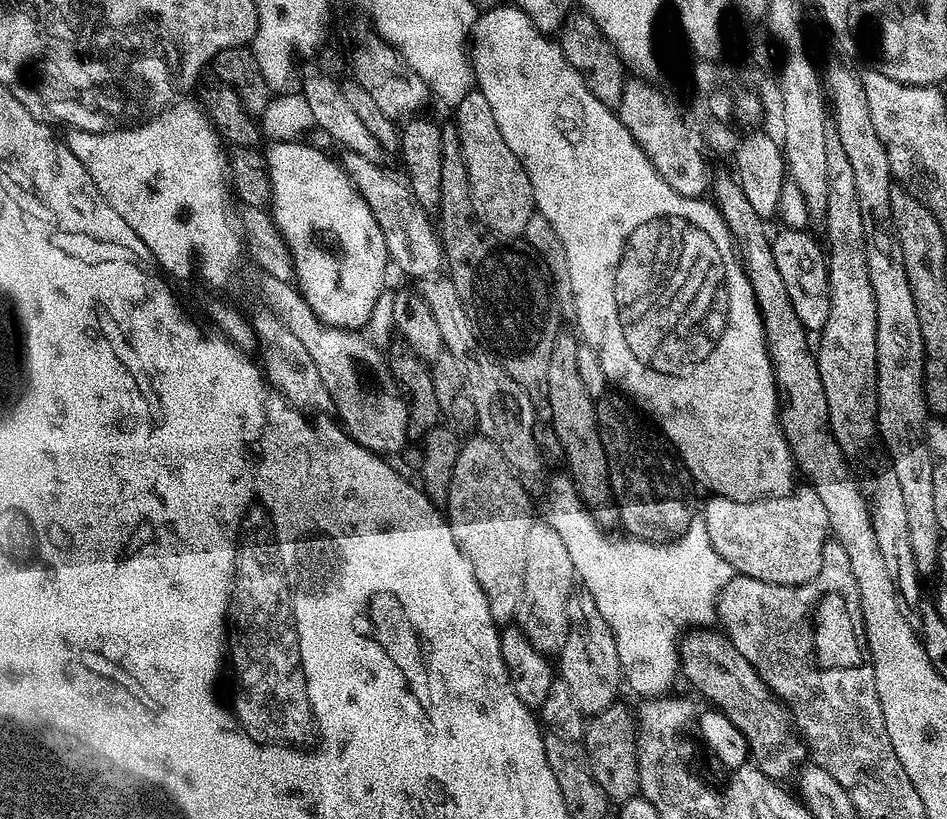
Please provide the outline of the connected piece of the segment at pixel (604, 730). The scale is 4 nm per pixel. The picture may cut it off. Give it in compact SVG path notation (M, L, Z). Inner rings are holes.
M617 702L591 717L582 737L582 747L588 757L592 777L612 802L629 800L637 795L640 786L636 769L636 722L633 713L628 713L622 704Z

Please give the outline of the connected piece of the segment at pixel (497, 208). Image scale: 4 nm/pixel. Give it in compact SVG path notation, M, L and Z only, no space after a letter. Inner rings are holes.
M477 90L468 92L454 105L454 112L456 112L457 140L455 143L466 166L470 198L477 221L493 237L523 237L526 222L530 222L534 214L534 205L530 178L527 177L522 162L506 146L506 141L494 122L494 115L490 112L490 105L486 102L484 94Z

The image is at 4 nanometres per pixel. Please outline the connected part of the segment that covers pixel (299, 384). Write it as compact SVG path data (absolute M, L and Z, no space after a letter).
M271 310L261 311L257 314L256 320L254 319L254 336L258 341L258 348L260 344L261 357L259 356L259 359L262 361L262 371L268 383L272 387L280 389L284 393L284 397L288 399L289 404L293 404L294 407L303 410L305 413L313 414L312 412L318 411L319 408L331 409L333 407L331 396L327 392L326 386L323 385L322 377L318 374L318 369L314 366L314 361L310 358L309 351L291 333L290 329L285 328L283 321L280 320L276 312Z

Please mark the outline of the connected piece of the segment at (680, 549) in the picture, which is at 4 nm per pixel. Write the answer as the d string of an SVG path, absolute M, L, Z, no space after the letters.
M561 470L556 477L548 484L548 497L544 500L544 512L548 515L548 528L558 534L558 538L562 538L563 545L566 546L567 553L570 554L570 562L574 562L574 570L578 577L579 583L584 583L586 591L592 595L592 600L596 603L596 612L602 619L608 623L607 631L616 639L616 649L618 650L618 658L620 659L620 667L622 669L623 679L637 692L638 695L644 696L640 698L664 698L669 695L668 692L675 682L676 676L681 675L680 670L680 642L685 632L698 628L707 628L717 623L716 619L716 603L720 597L720 591L728 585L734 575L732 567L726 562L726 558L722 558L722 554L718 554L718 550L714 550L714 546L710 546L710 536L706 534L706 526L703 519L693 518L688 529L685 530L675 540L666 540L663 542L653 542L651 540L637 540L635 538L623 538L619 540L616 536L607 536L602 529L596 525L596 520L591 511L580 501L576 494L576 489L570 479L567 471Z

